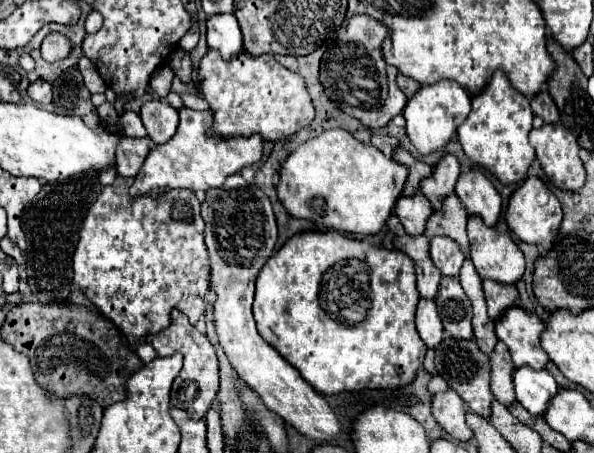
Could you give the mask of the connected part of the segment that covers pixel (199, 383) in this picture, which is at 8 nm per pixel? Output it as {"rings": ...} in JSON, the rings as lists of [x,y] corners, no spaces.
{"rings":[[[172,310],[170,320],[172,320],[170,326],[166,330],[158,332],[158,336],[148,336],[148,342],[158,346],[158,356],[166,356],[166,354],[174,354],[174,352],[180,352],[184,356],[184,368],[172,384],[170,402],[172,402],[174,408],[186,410],[192,420],[202,420],[204,414],[210,410],[212,400],[218,394],[218,360],[216,360],[216,352],[214,352],[214,346],[210,344],[210,340],[204,334],[200,334],[188,322],[188,318],[182,312]]]}

